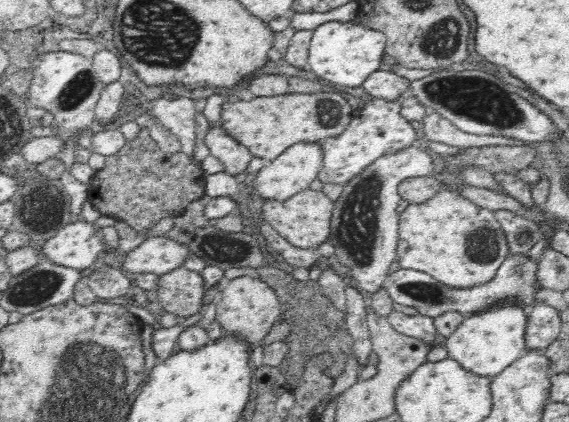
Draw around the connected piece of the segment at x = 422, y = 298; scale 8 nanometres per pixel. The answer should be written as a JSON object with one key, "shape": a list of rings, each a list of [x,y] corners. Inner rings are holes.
{"shape":[[[517,255],[507,257],[501,263],[494,278],[486,284],[470,288],[452,288],[435,281],[435,278],[429,274],[400,268],[395,274],[388,276],[383,289],[387,290],[395,303],[413,307],[419,311],[419,315],[435,319],[455,311],[466,319],[475,314],[483,314],[487,310],[493,310],[493,306],[499,306],[505,302],[512,302],[527,312],[535,308],[539,302],[535,295],[539,289],[544,289],[537,279],[537,272],[539,272],[537,259],[529,258],[528,255]]]}

